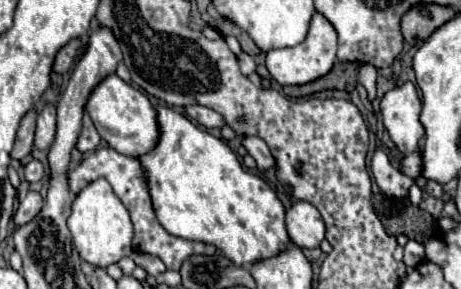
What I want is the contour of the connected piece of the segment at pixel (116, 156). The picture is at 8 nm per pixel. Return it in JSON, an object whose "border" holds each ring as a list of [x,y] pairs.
{"border":[[[112,147],[106,149],[96,149],[94,153],[86,155],[82,159],[82,163],[68,173],[68,185],[72,189],[72,193],[78,193],[82,187],[86,187],[90,181],[104,177],[108,179],[108,183],[112,185],[114,193],[118,195],[118,199],[124,203],[124,207],[130,211],[132,223],[134,223],[134,249],[154,255],[158,259],[164,261],[164,265],[168,269],[180,269],[180,265],[184,263],[184,259],[188,259],[190,255],[214,255],[216,247],[214,245],[206,245],[206,243],[194,243],[194,241],[186,241],[180,237],[170,237],[166,233],[166,229],[158,223],[154,209],[152,209],[152,201],[148,195],[148,187],[142,179],[142,171],[140,171],[140,161],[134,157],[126,157],[122,153],[118,153]]]}

